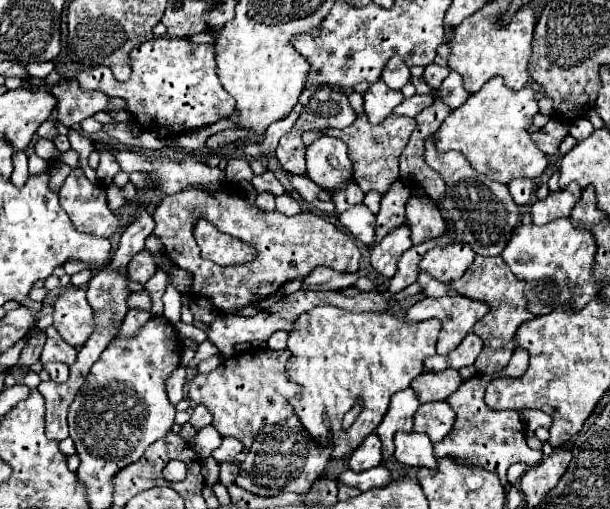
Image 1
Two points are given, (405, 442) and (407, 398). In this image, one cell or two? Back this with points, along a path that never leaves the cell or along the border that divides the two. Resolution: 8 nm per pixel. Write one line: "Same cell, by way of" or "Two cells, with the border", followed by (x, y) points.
Two cells, with the border (393, 457), (395, 451), (395, 445), (393, 440), (396, 436), (396, 433), (411, 433), (413, 430)

